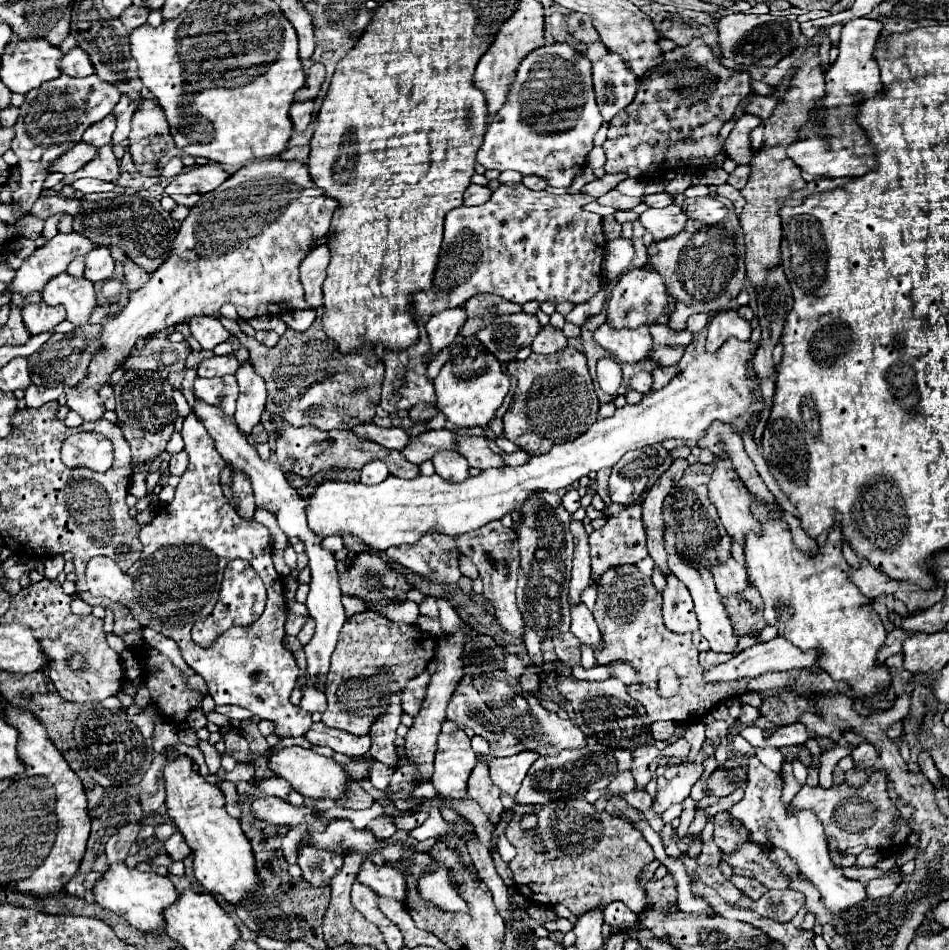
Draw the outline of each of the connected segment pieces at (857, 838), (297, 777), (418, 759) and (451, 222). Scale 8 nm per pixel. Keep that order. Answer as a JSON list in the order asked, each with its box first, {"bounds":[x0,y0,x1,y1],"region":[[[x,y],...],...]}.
[{"bounds":[788,772,910,854],"region":[[[884,772],[870,774],[868,782],[858,790],[852,790],[846,784],[838,784],[828,790],[820,786],[818,788],[802,786],[802,790],[790,802],[788,812],[794,814],[800,810],[812,810],[818,816],[818,820],[824,826],[826,840],[836,842],[836,850],[842,854],[860,854],[866,848],[878,848],[882,852],[898,852],[910,834],[910,828],[902,820],[900,812],[888,800]]]},{"bounds":[268,746,350,800],"region":[[[288,746],[282,748],[274,754],[268,756],[270,758],[270,770],[274,774],[278,774],[280,778],[288,780],[290,786],[300,792],[306,798],[318,800],[318,798],[332,798],[332,800],[340,800],[350,792],[350,778],[346,776],[344,766],[340,766],[338,762],[334,762],[332,758],[326,758],[318,752],[314,752],[312,748],[302,748],[302,746]]]},{"bounds":[406,614,466,780],"region":[[[424,614],[418,616],[418,626],[422,624],[424,630],[428,630],[432,636],[436,638],[446,638],[446,642],[438,642],[438,648],[436,648],[436,658],[440,660],[436,672],[432,674],[432,680],[428,684],[428,692],[426,692],[426,698],[422,702],[422,708],[418,712],[418,716],[414,718],[414,724],[412,728],[408,730],[406,734],[406,754],[410,760],[414,760],[418,766],[420,766],[420,774],[418,774],[418,780],[430,780],[432,778],[432,762],[434,762],[434,752],[436,752],[436,738],[440,734],[440,726],[442,722],[446,720],[446,706],[448,706],[448,700],[452,696],[452,692],[456,690],[456,684],[460,682],[462,678],[462,652],[464,652],[464,642],[466,642],[466,636],[464,634],[442,634],[440,632],[440,626],[438,626],[438,620],[436,618],[428,618]]]},{"bounds":[414,184,606,314],"region":[[[500,184],[492,198],[482,206],[460,206],[446,214],[444,242],[436,264],[434,284],[428,292],[414,294],[414,310],[418,314],[436,314],[446,308],[462,306],[476,294],[498,294],[510,302],[524,304],[528,300],[550,300],[554,304],[588,302],[602,284],[602,256],[606,238],[602,232],[602,218],[586,212],[582,206],[594,202],[586,194],[556,196],[550,192],[534,192],[524,184]]]}]

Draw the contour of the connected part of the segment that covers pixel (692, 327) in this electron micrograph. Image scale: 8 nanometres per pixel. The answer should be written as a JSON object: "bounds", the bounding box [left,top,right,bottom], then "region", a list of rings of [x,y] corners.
{"bounds":[686,314,708,334],"region":[[[694,314],[694,316],[690,316],[690,318],[686,320],[686,328],[688,328],[690,332],[698,334],[698,332],[706,326],[706,322],[708,322],[708,318],[704,318],[702,314]]]}

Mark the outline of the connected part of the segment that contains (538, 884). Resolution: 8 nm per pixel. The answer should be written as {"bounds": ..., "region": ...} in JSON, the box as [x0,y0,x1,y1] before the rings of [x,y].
{"bounds":[506,800,652,916],"region":[[[586,800],[534,806],[534,814],[538,816],[538,828],[534,832],[542,834],[544,852],[534,850],[532,836],[526,836],[526,830],[520,828],[518,814],[512,816],[506,828],[506,838],[518,852],[510,862],[510,870],[522,896],[546,906],[560,902],[574,916],[614,900],[622,900],[636,916],[648,910],[648,894],[638,874],[652,862],[652,850],[632,822],[608,812],[596,812]]]}

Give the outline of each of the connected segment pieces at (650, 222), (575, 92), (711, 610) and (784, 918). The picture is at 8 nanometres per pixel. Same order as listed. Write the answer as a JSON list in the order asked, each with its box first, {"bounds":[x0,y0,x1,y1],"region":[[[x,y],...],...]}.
[{"bounds":[640,206,686,240],"region":[[[678,206],[668,208],[648,208],[640,214],[642,226],[654,236],[654,240],[666,240],[680,232],[686,224],[686,214]]]},{"bounds":[476,42,602,186],"region":[[[554,42],[536,48],[522,60],[516,70],[516,80],[510,86],[506,104],[494,114],[486,128],[484,142],[476,154],[476,162],[484,168],[516,170],[520,174],[534,174],[548,180],[550,186],[570,186],[574,176],[584,168],[588,152],[594,148],[592,140],[602,126],[602,114],[598,112],[594,88],[592,88],[592,62],[574,50],[568,42]]]},{"bounds":[666,530,738,654],"region":[[[666,530],[666,552],[668,552],[668,566],[670,566],[672,574],[686,584],[686,588],[690,590],[690,594],[694,598],[694,610],[696,610],[696,616],[700,620],[700,632],[702,632],[702,636],[710,642],[710,648],[714,652],[734,654],[736,648],[738,648],[738,636],[736,636],[736,632],[734,632],[734,628],[730,624],[730,616],[726,612],[726,606],[722,604],[722,598],[716,592],[712,574],[708,570],[698,570],[694,566],[690,566],[688,560],[684,560],[682,556],[678,556],[678,552],[674,550],[674,532],[670,532],[670,530]]]},{"bounds":[752,890,802,922],"region":[[[768,890],[754,904],[752,910],[776,922],[790,922],[802,908],[802,894],[794,890]]]}]

